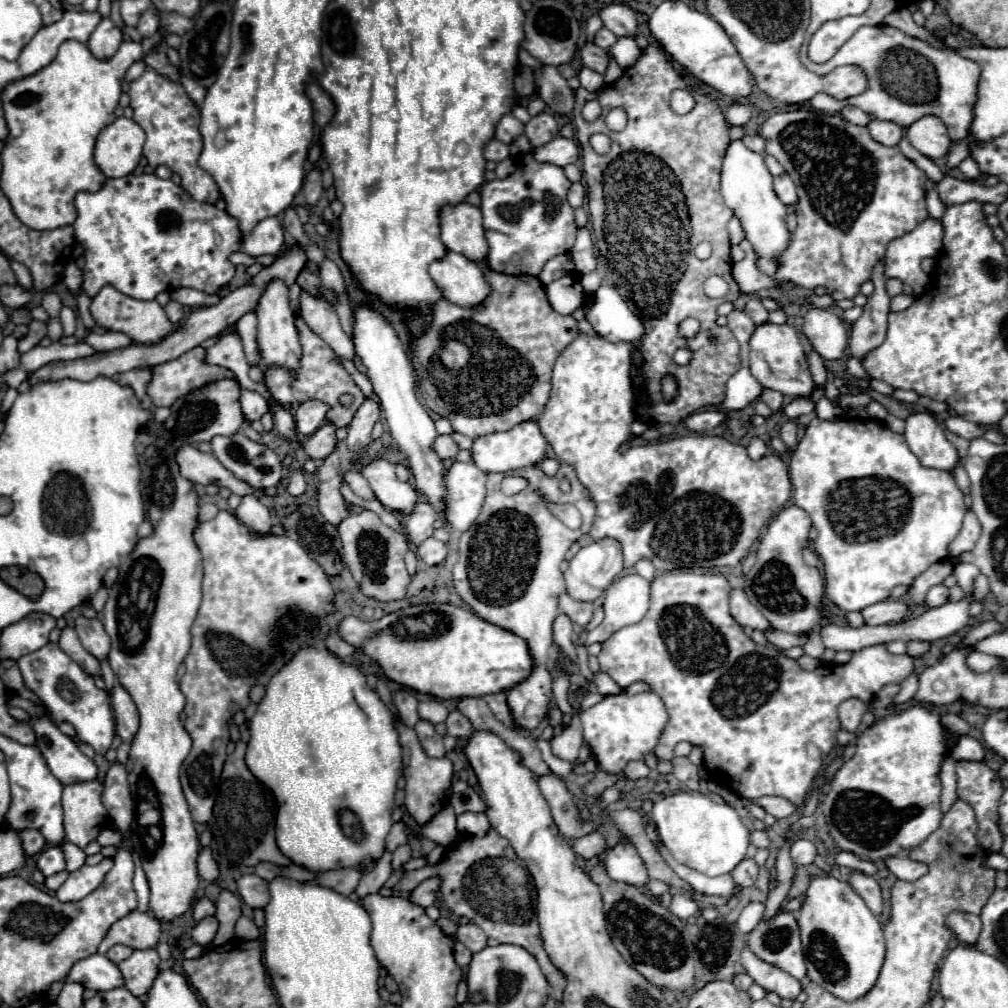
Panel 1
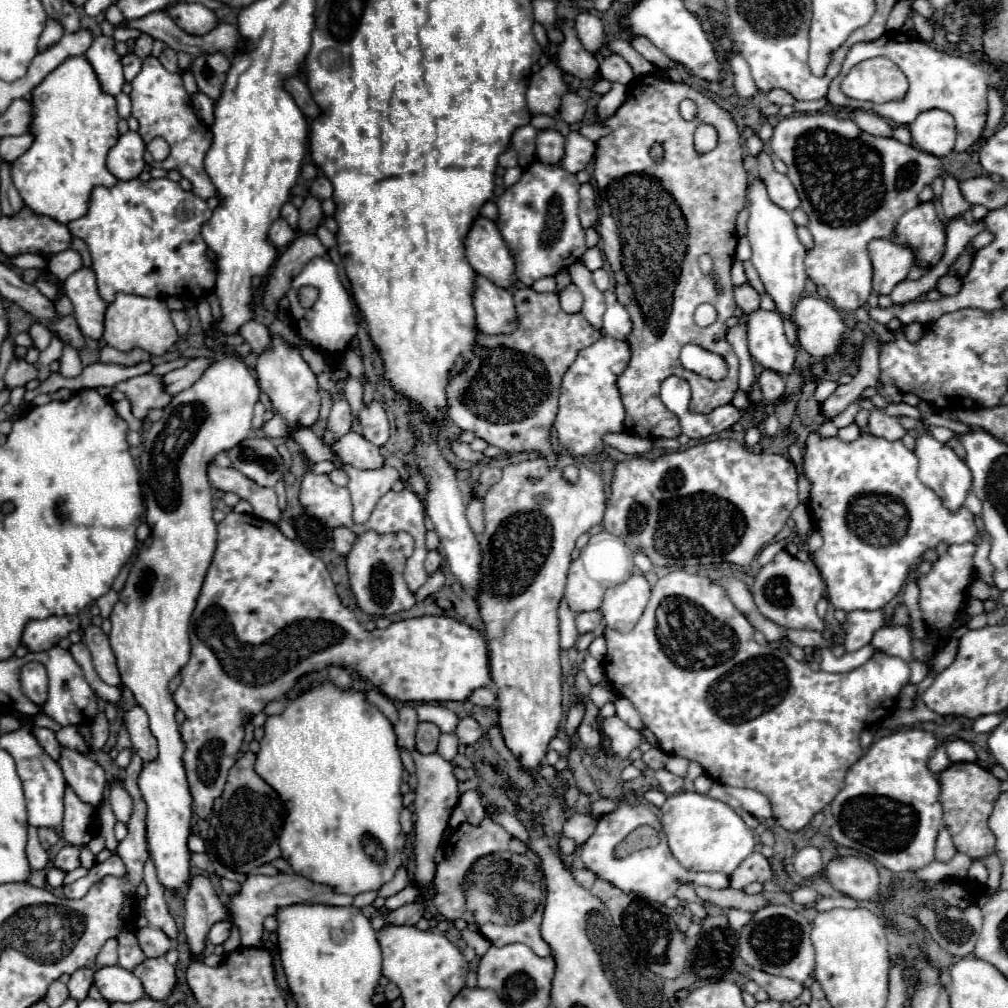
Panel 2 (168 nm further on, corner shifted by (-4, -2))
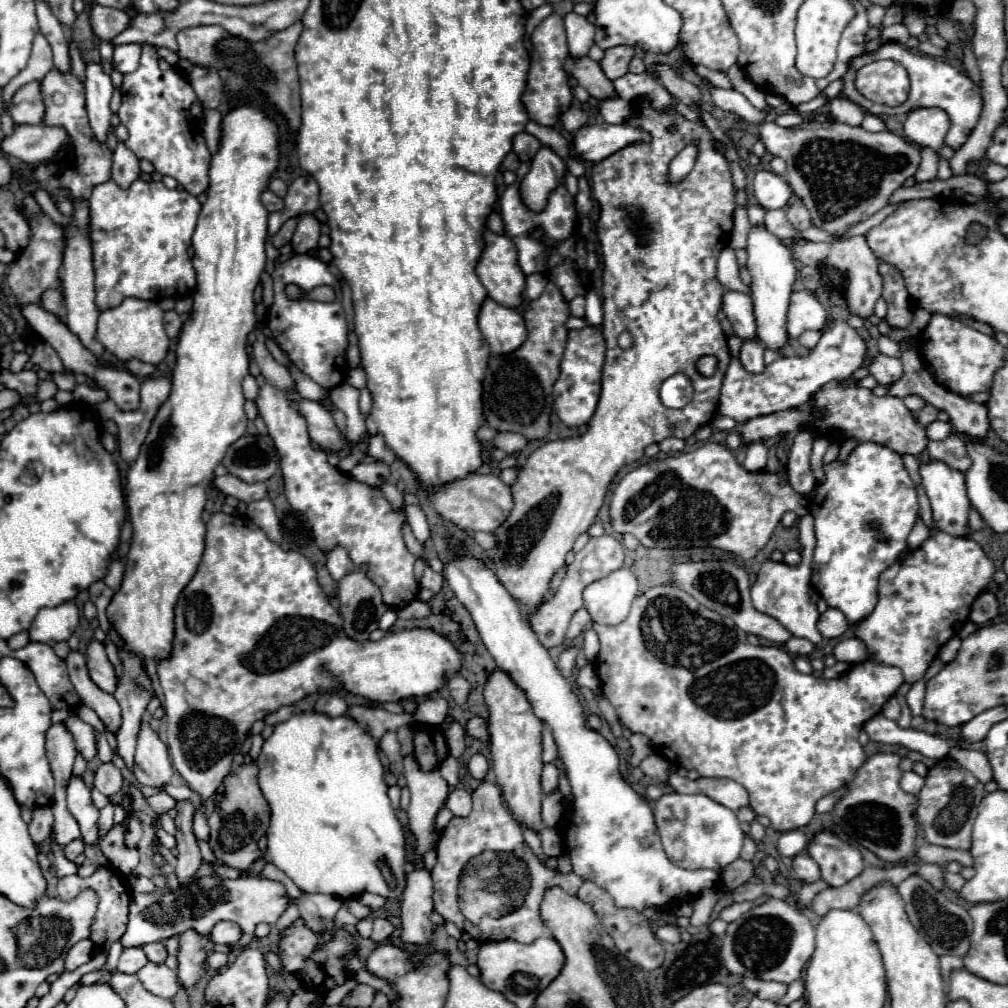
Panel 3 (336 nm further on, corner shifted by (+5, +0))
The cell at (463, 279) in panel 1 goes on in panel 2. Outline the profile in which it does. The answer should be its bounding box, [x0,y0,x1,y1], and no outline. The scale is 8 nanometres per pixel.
[473,275,517,335]

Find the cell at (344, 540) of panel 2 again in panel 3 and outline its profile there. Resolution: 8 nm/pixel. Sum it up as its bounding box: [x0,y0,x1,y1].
[326,547,354,581]

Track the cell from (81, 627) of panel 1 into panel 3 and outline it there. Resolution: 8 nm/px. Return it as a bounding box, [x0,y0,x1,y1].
[86,639,116,693]

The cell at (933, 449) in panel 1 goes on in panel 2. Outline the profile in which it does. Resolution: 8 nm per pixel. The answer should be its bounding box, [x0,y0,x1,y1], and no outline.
[915,433,971,511]

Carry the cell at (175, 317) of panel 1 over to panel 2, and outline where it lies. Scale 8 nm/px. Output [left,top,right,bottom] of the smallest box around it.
[171,311,189,335]

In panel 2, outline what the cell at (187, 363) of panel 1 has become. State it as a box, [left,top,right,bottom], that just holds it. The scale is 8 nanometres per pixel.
[95,375,171,419]

